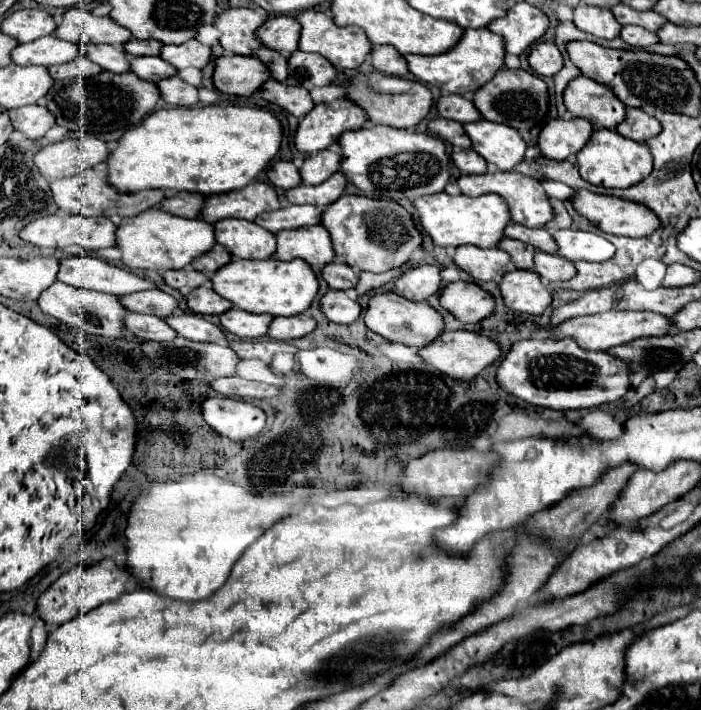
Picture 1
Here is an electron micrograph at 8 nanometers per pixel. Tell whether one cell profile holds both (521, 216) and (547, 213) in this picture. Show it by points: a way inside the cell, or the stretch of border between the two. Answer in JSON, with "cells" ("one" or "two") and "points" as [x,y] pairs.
{"cells":"one","points":[[517,213],[517,205],[536,206]]}

